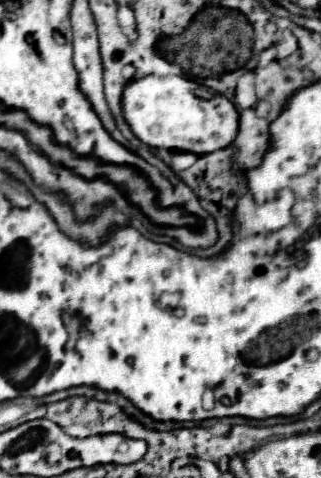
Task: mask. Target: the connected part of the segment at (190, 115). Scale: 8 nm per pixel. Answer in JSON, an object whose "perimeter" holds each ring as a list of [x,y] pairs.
{"perimeter":[[[175,75],[133,79],[125,85],[121,95],[123,117],[133,135],[149,147],[189,151],[195,155],[223,149],[237,135],[239,113],[225,95],[213,93],[209,99],[203,99],[195,93],[197,89],[199,83]]]}

